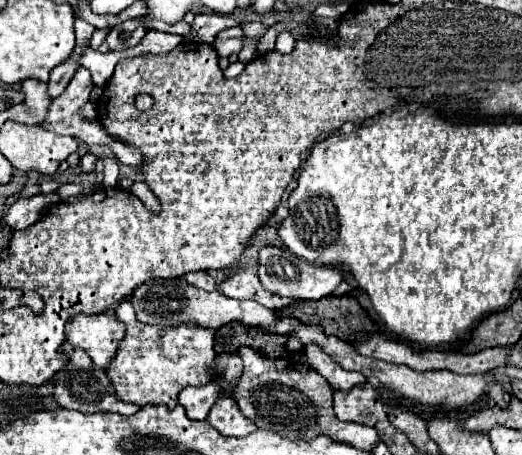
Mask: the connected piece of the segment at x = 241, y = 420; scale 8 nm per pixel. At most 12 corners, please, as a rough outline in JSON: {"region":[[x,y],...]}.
{"region":[[219,398],[207,416],[223,436],[245,436],[257,426],[233,398]]}

